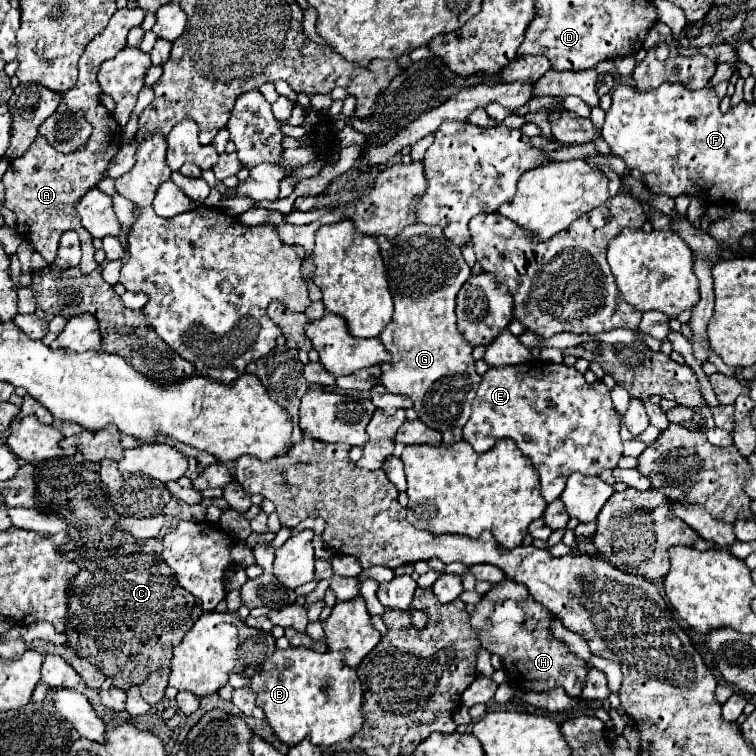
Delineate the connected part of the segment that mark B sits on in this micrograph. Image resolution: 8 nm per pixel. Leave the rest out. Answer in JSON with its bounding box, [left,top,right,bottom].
[248,647,362,747]

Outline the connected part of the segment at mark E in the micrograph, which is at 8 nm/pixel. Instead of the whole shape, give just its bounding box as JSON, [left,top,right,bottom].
[463,363,622,503]

